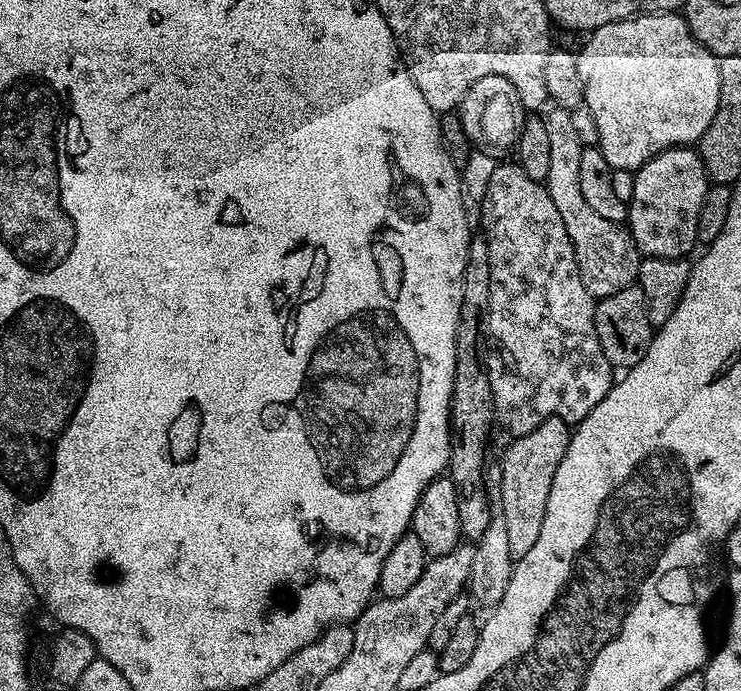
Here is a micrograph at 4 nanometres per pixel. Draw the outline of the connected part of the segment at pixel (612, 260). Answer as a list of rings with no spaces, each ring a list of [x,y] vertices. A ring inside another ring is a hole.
[[[555,106],[549,107],[547,112],[545,124],[550,134],[550,170],[546,187],[550,198],[554,198],[554,206],[558,206],[558,214],[562,214],[562,222],[566,222],[570,242],[576,245],[576,261],[582,282],[593,298],[603,298],[623,288],[631,288],[640,278],[642,253],[632,241],[632,233],[627,227],[594,214],[594,210],[586,206],[586,198],[582,198],[579,162],[582,161],[585,145],[580,144],[578,134],[574,134],[572,112]],[[580,228],[584,236],[580,236]]]

